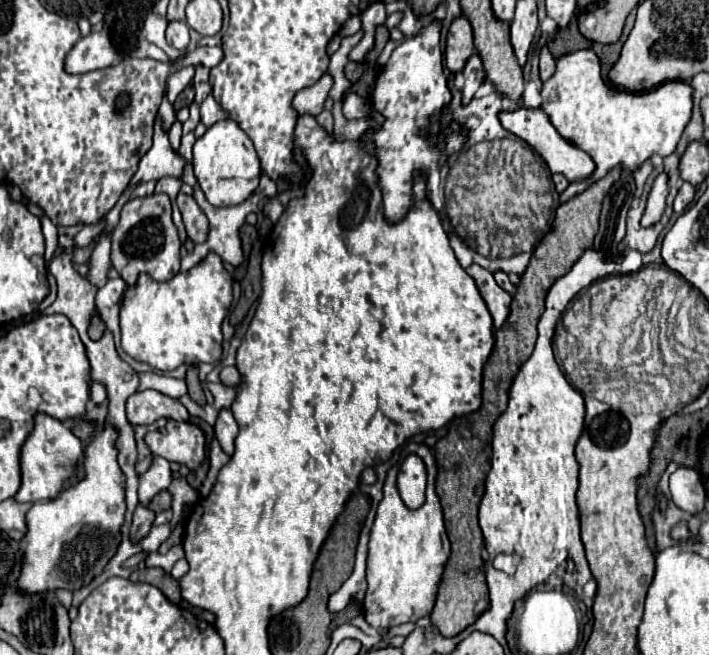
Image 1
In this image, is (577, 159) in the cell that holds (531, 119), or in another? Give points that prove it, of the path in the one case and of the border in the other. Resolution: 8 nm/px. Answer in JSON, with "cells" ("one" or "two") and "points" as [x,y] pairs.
{"cells":"one","points":[[554,138]]}

